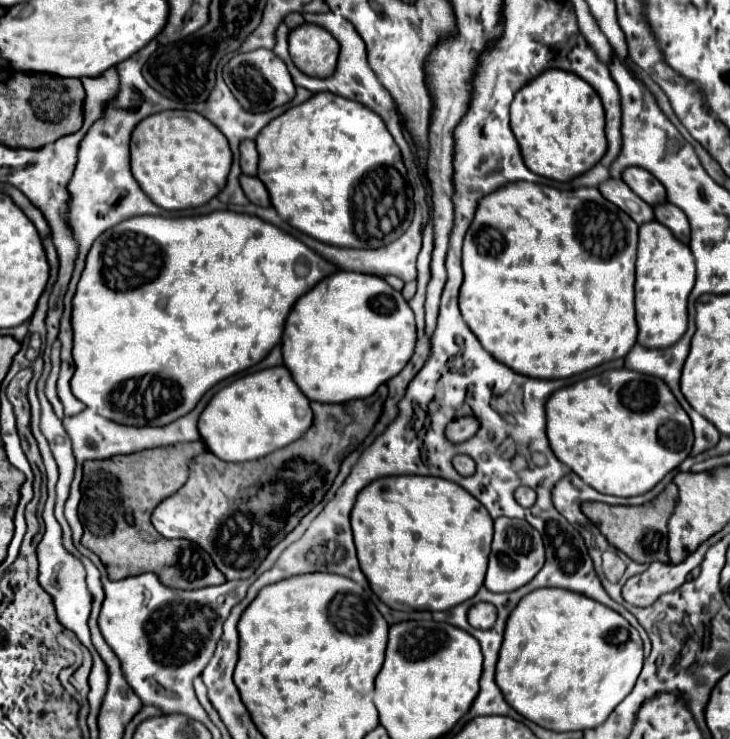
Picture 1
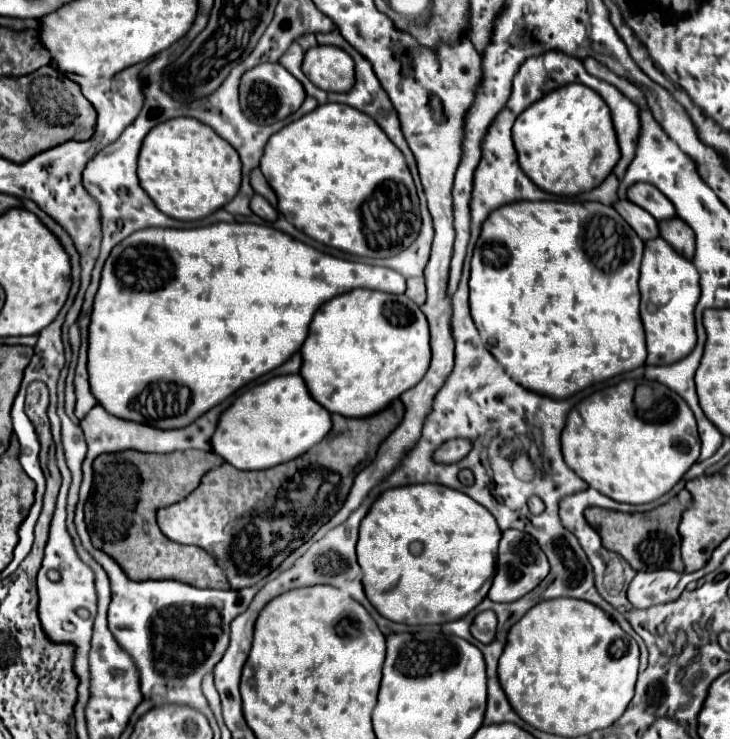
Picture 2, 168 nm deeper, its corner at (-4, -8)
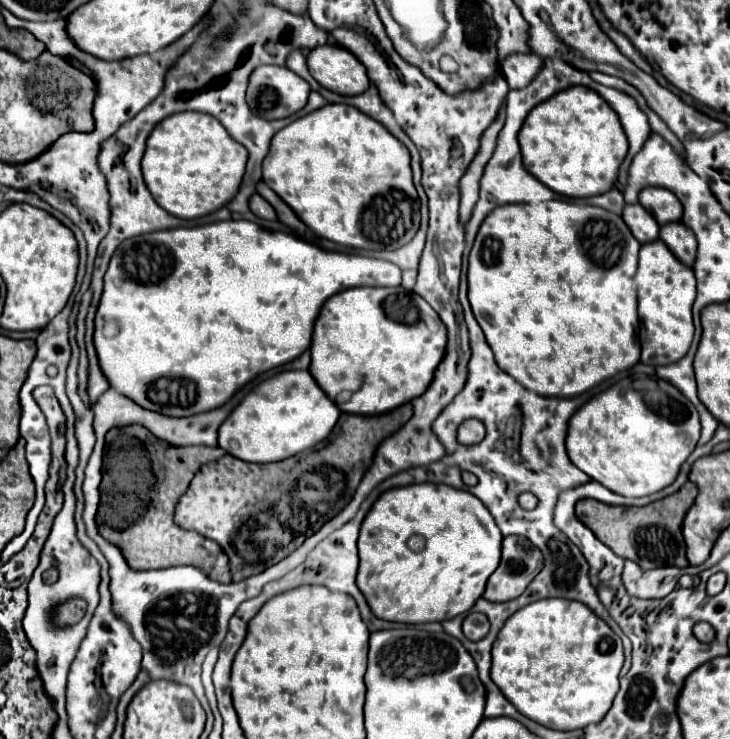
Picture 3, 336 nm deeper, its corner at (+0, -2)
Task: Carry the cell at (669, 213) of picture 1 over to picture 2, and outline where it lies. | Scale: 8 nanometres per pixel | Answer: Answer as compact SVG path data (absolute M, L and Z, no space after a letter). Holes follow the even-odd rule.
M680 217L664 219L658 223L658 227L660 237L664 237L676 251L680 251L680 255L690 259L694 257L694 231Z

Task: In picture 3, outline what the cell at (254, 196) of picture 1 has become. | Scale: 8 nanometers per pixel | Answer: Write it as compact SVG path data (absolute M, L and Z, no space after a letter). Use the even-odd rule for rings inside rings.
M258 193L252 195L252 199L250 199L250 209L252 209L252 213L254 213L256 217L260 217L260 219L276 221L276 211L274 211L272 205L270 205L264 197L260 197Z

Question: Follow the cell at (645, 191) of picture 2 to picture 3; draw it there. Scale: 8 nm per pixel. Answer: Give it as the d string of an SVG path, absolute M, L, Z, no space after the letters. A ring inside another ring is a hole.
M646 187L640 193L640 205L646 211L650 211L650 215L654 215L654 219L660 225L674 223L674 221L682 219L682 203L668 189Z

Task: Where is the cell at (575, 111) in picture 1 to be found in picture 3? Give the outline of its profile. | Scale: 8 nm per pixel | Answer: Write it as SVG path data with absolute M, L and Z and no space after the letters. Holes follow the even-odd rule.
M570 87L536 105L520 129L524 167L552 191L568 197L594 197L610 191L628 153L620 117L588 87Z

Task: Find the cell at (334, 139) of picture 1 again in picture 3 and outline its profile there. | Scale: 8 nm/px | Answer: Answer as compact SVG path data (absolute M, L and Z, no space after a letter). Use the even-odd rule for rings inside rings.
M324 105L286 125L272 139L272 151L264 159L264 183L272 187L296 215L318 235L354 249L398 249L412 241L420 227L420 197L412 183L410 151L386 131L382 123L368 119L348 105Z

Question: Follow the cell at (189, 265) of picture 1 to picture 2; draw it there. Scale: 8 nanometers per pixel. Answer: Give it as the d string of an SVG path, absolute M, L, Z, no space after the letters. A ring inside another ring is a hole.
M214 223L210 227L198 227L198 229L160 229L160 227L146 227L124 241L120 241L112 251L110 257L104 263L100 287L94 297L94 307L90 315L90 347L88 347L88 375L90 375L90 391L96 397L96 401L114 417L144 423L156 429L180 429L196 421L202 413L212 409L214 405L222 403L228 395L244 387L246 383L258 379L260 375L266 375L268 371L282 365L290 355L294 355L306 335L308 325L312 321L314 311L318 305L328 301L330 297L336 297L340 293L346 293L350 289L376 289L386 291L394 295L402 295L406 291L406 279L400 277L400 273L388 269L388 267L372 267L364 263L352 263L344 261L332 255L326 255L314 247L308 247L290 235L272 229L268 225L254 225L254 223Z

